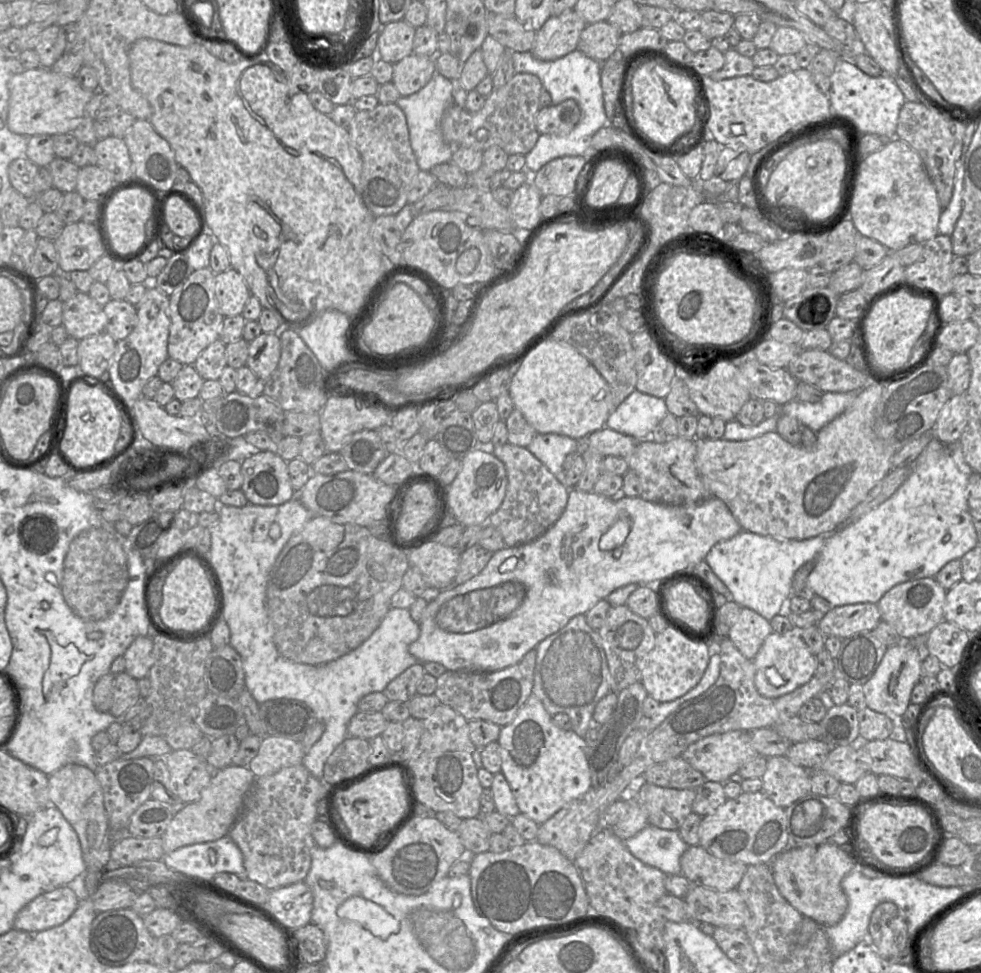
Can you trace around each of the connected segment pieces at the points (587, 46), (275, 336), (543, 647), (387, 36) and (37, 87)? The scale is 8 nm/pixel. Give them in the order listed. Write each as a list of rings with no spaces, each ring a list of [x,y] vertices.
[[[607,20],[587,24],[580,34],[577,49],[602,63],[615,52],[622,34]]]
[[[264,333],[249,342],[246,366],[261,381],[267,378],[276,369],[281,354],[279,333]]]
[[[583,614],[574,616],[562,629],[542,640],[536,647],[536,665],[534,669],[534,694],[543,704],[550,716],[565,713],[572,723],[572,730],[584,737],[594,723],[593,712],[597,703],[610,692],[609,667],[602,639],[598,631],[592,629]]]
[[[404,19],[383,25],[378,33],[376,57],[394,64],[413,53],[416,28]]]
[[[38,67],[12,74],[9,82],[8,128],[25,136],[71,133],[85,116],[85,107],[96,91],[81,87],[74,76]]]

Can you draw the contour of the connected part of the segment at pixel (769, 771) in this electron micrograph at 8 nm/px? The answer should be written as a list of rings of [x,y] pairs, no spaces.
[[[786,756],[768,758],[761,779],[764,795],[783,809],[811,793],[811,771],[793,764]]]

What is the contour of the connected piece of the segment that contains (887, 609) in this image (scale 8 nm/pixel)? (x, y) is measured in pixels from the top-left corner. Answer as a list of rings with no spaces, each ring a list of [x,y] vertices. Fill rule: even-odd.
[[[934,577],[911,580],[895,585],[878,602],[881,620],[893,626],[902,641],[925,638],[944,620],[945,590]]]

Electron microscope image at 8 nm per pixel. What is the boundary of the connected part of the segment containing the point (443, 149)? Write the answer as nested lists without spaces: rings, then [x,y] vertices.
[[[436,72],[423,88],[409,96],[400,96],[395,103],[405,114],[410,144],[420,170],[429,171],[437,164],[451,161],[454,146],[443,137],[441,118],[444,111],[454,103],[452,81]]]

